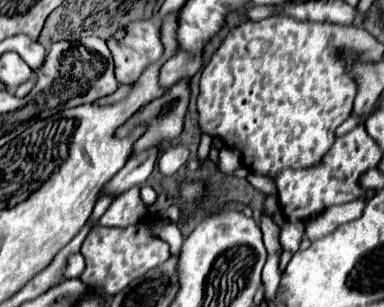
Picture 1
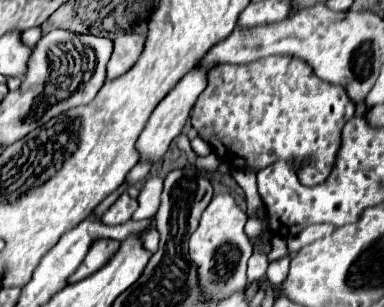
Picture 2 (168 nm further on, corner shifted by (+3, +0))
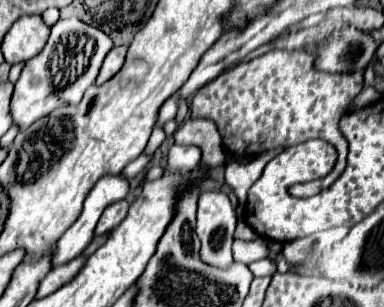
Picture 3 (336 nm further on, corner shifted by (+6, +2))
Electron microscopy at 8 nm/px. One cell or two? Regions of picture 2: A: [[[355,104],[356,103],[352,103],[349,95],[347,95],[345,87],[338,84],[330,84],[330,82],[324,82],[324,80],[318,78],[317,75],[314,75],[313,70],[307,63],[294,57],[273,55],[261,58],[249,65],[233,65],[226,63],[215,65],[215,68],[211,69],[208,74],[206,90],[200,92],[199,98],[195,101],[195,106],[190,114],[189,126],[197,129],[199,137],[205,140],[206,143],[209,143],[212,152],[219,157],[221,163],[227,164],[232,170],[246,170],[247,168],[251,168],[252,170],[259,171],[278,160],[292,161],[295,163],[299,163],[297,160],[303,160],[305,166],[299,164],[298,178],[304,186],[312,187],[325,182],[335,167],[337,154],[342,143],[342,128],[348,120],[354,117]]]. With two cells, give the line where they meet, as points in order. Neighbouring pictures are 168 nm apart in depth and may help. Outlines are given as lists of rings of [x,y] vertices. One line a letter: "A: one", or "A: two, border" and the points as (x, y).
A: one

